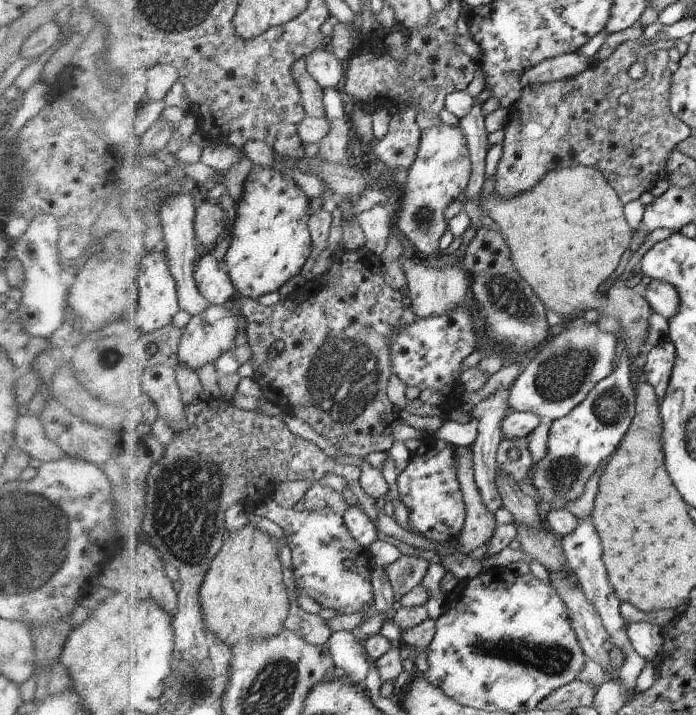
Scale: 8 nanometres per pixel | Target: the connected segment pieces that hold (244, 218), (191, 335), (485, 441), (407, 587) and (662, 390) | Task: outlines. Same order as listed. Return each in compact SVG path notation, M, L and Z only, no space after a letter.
M255 166L246 184L242 202L238 202L237 210L232 216L232 243L226 253L223 266L229 272L238 288L238 296L262 298L264 294L279 291L294 276L301 274L313 254L313 234L310 230L312 220L312 202L306 190L302 190L292 176L268 168Z
M211 304L210 308L204 312L204 315L192 317L192 320L185 328L184 338L182 340L179 362L192 370L202 371L202 368L210 362L218 362L226 352L234 350L238 335L241 334L240 324L238 324L239 312L232 305Z
M506 390L498 392L490 396L487 400L477 404L475 408L470 411L470 416L478 419L478 437L470 446L473 454L475 482L476 486L478 486L480 496L482 496L484 506L486 506L492 514L503 507L501 502L502 493L500 493L500 490L497 489L495 484L495 478L498 474L496 472L496 452L500 442L503 440L502 420L512 412L510 406L508 406L508 397Z
M401 555L396 562L384 566L384 572L393 592L404 595L421 585L429 566L424 558Z
M667 338L656 344L645 356L645 364L643 365L645 378L654 388L660 401L664 400L667 394L675 364L676 348Z

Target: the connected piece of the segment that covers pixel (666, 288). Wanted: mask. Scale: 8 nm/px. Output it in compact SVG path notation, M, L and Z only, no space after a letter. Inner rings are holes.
M652 279L647 285L645 298L653 313L670 321L680 309L680 298L676 288L661 279Z

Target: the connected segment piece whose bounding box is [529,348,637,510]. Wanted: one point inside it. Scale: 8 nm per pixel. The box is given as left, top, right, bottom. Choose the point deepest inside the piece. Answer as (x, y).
(578, 444)

